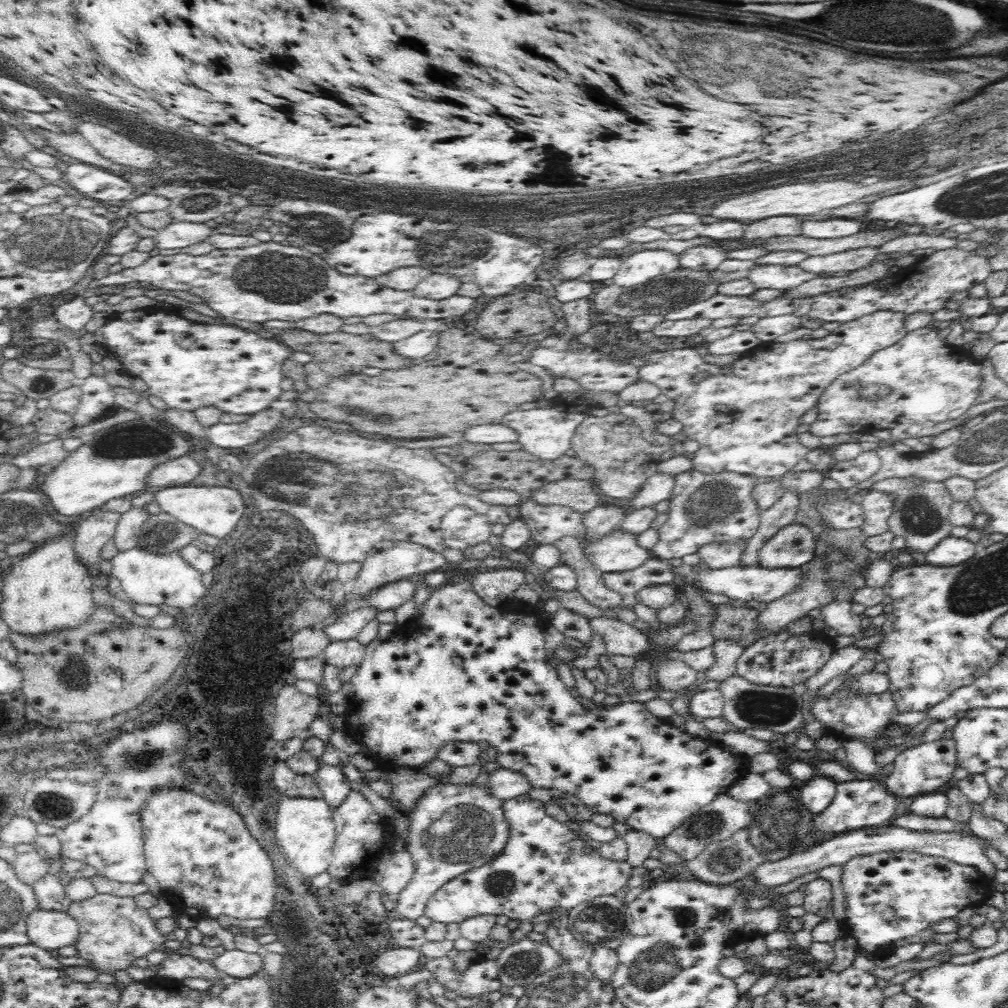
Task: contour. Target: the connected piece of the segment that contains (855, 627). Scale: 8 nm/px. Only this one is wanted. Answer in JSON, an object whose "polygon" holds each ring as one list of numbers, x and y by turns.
{"polygon":[[834,600,822,606,821,613,824,616,824,624,828,628,834,628,838,635,858,637,862,630,863,615,855,614,850,609,851,602]]}

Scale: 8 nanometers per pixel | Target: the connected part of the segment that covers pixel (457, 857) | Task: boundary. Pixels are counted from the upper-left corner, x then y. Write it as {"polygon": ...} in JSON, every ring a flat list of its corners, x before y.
{"polygon":[[437,785,425,792,424,796,417,800,416,806,406,813,410,821,410,830,407,834,407,852,411,855,415,865,414,874,410,882,396,896,396,912,402,918,416,920,425,914,425,908,429,898,441,886,449,880,464,874,468,870,485,866,497,858,506,847,509,837,509,824,503,815,503,803,492,796,485,785]]}

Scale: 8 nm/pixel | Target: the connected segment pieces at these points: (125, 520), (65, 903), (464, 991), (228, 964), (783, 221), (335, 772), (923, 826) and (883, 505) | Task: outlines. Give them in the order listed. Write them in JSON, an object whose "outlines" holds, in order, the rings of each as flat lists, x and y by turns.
{"outlines":[[[132,507,120,515,120,520,118,520,118,524,116,525,113,538,113,542,116,543,119,552,140,546,138,535,148,516,150,514,147,514,143,508,136,507]],[[49,872,33,882,34,895,38,908,66,912,71,900,65,895,65,886,61,880]],[[447,958,429,959,422,966,433,973,445,990,454,990,462,998,482,998,494,990,500,990,502,983,498,978,496,959,478,958,466,970,454,971,453,963]],[[238,949,221,950,210,963,232,978,246,978,262,971,263,954,247,953]],[[774,216,756,222,746,223,744,237,747,240,772,238,772,236,798,236,801,222,796,216]],[[319,762,319,768,314,774,314,781,320,788,323,800,333,809,340,806,351,792,350,781,338,766]],[[914,813,904,814,904,816,898,816,896,820,890,820,890,824,910,830,912,832,960,832,970,833,971,829,968,824,962,824,961,822,952,822,945,816,940,818,930,818,928,816,918,816]],[[871,488,863,496,863,534,869,538,884,534,889,530,888,517,892,514,892,494,875,491]]]}

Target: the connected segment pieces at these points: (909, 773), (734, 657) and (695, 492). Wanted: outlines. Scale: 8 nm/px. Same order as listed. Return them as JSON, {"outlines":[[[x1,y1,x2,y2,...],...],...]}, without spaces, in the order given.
{"outlines":[[[926,739,926,744,920,744,908,748,898,754,893,761,894,772,885,776,885,788,894,794,900,796,918,796,918,794,936,793,936,790,942,788,953,779,955,768,957,768,957,759,955,756,955,741,938,739,933,741]],[[715,640,712,645,714,649,714,664,706,670,706,681,718,680,720,682,730,678,730,675,735,674,737,669,738,657,744,652,746,646,738,644,735,640]],[[692,468,675,474,668,519,657,531,659,540,651,549,652,557,670,561,712,542,746,544,756,535,760,522,761,513,750,494,756,485,756,477,736,472,706,474]]]}

